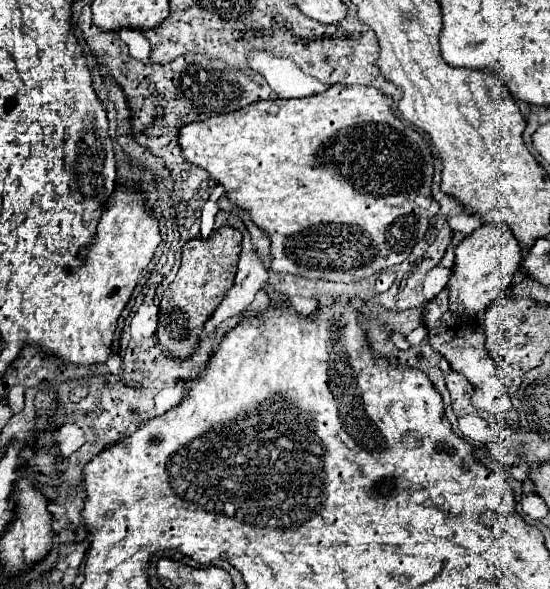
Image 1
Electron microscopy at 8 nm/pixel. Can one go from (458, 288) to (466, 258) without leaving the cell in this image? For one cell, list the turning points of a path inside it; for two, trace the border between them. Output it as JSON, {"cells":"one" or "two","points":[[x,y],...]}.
{"cells":"one","points":[[459,273]]}

